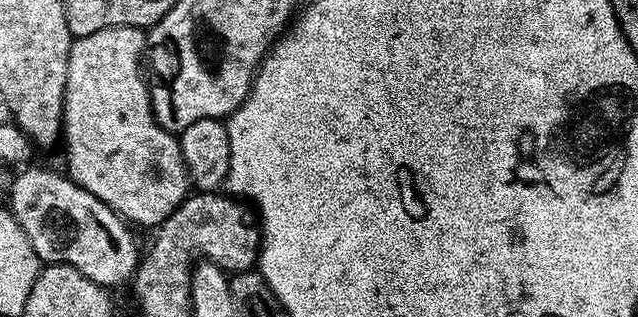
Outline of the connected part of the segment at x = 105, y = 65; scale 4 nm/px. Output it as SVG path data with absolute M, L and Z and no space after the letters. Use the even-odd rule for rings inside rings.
M108 27L99 29L99 33L91 33L87 37L74 38L69 50L69 60L67 61L67 85L65 86L65 117L63 120L63 148L65 147L65 163L67 174L70 179L74 179L87 193L99 197L103 205L107 205L130 224L138 223L141 227L156 228L169 214L178 207L181 202L190 194L191 184L189 181L189 170L185 168L183 153L178 136L172 131L163 129L157 123L153 115L153 102L149 96L149 85L146 76L143 74L143 52L147 47L147 35L139 27Z

